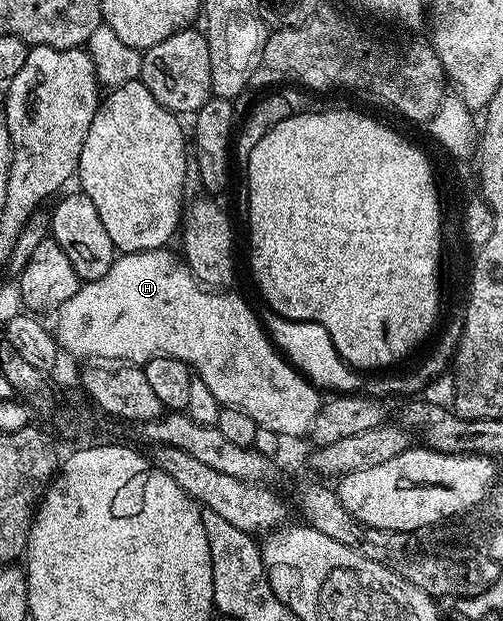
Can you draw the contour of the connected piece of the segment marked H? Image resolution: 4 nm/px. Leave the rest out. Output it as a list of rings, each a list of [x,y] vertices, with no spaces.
[[[158,249],[155,251],[131,251],[128,253],[121,253],[114,258],[113,264],[111,265],[111,269],[107,269],[107,273],[103,273],[103,277],[99,277],[98,279],[90,279],[86,282],[80,289],[75,293],[75,297],[71,297],[71,301],[67,301],[61,307],[56,308],[55,316],[57,315],[57,327],[55,326],[55,334],[57,337],[57,342],[59,344],[60,350],[62,352],[70,351],[71,354],[74,355],[77,359],[89,359],[85,361],[120,361],[125,365],[144,365],[147,361],[151,361],[155,357],[175,357],[179,361],[183,361],[187,366],[189,366],[189,370],[193,372],[196,378],[201,379],[203,381],[203,385],[207,385],[207,389],[211,389],[211,393],[215,393],[215,397],[219,400],[222,407],[234,407],[235,409],[239,409],[243,413],[247,413],[247,417],[251,417],[257,422],[258,427],[266,427],[267,429],[274,430],[275,433],[282,437],[288,437],[288,435],[305,435],[308,436],[313,429],[313,422],[315,421],[315,417],[321,412],[321,408],[323,406],[323,399],[320,399],[318,388],[314,387],[312,383],[309,382],[308,379],[305,378],[304,375],[301,374],[300,371],[297,370],[296,367],[293,366],[292,363],[289,362],[288,359],[285,358],[284,355],[281,354],[280,351],[277,350],[272,339],[269,338],[262,320],[257,319],[257,315],[255,312],[249,308],[249,303],[245,299],[240,299],[237,295],[221,295],[225,293],[218,293],[213,289],[206,289],[202,284],[198,283],[197,278],[193,276],[193,272],[189,270],[189,266],[184,263],[180,258],[177,259],[175,256],[169,252],[169,249]]]

